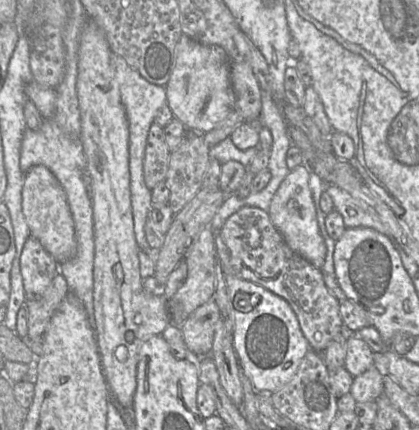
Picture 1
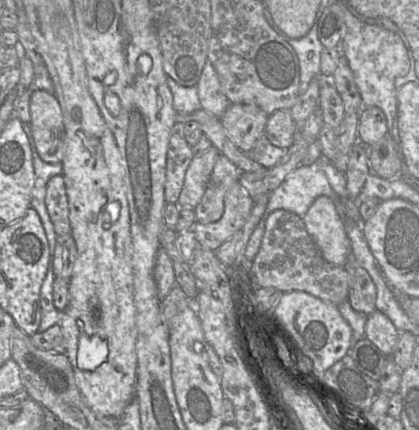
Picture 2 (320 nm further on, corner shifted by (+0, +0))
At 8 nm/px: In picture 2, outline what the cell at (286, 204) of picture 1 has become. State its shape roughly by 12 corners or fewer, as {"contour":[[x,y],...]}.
{"contour":[[335,202],[302,219],[322,257],[344,267],[350,241]]}

